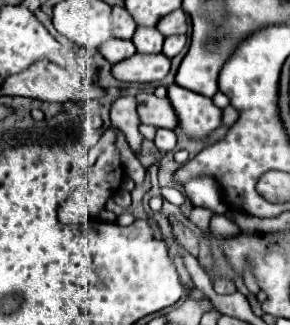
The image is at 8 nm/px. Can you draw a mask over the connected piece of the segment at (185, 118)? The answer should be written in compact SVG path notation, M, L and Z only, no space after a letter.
M178 84L168 86L168 98L178 114L178 128L190 138L206 138L222 126L222 110L214 106L212 98L190 92Z

